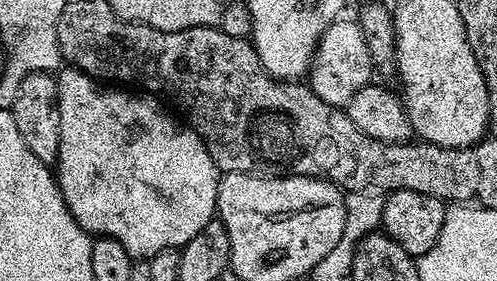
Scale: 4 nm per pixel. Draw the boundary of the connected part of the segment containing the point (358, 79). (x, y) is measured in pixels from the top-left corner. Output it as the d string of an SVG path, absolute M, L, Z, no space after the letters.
M345 19L334 20L318 38L313 63L309 65L307 73L307 83L315 95L323 98L323 102L327 102L332 108L340 109L344 109L349 100L355 98L355 94L371 83L375 76L363 30L356 19Z

